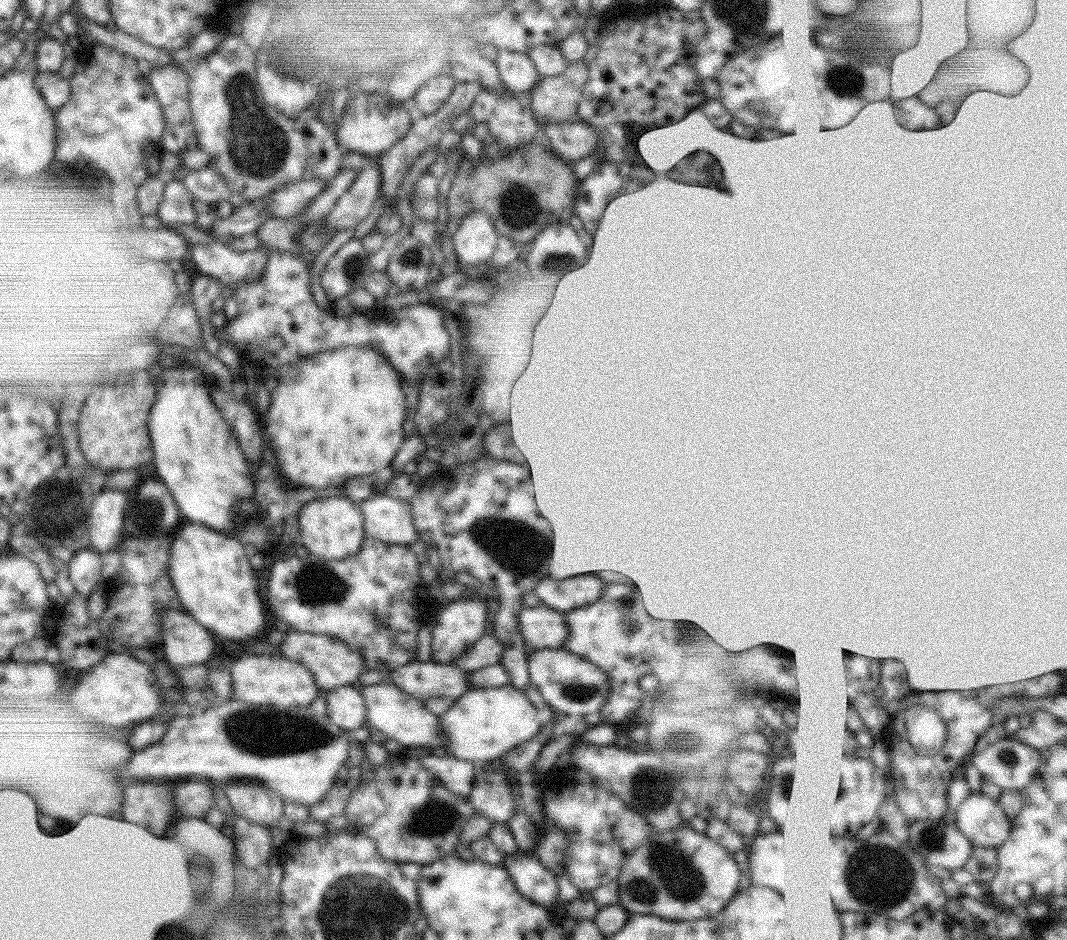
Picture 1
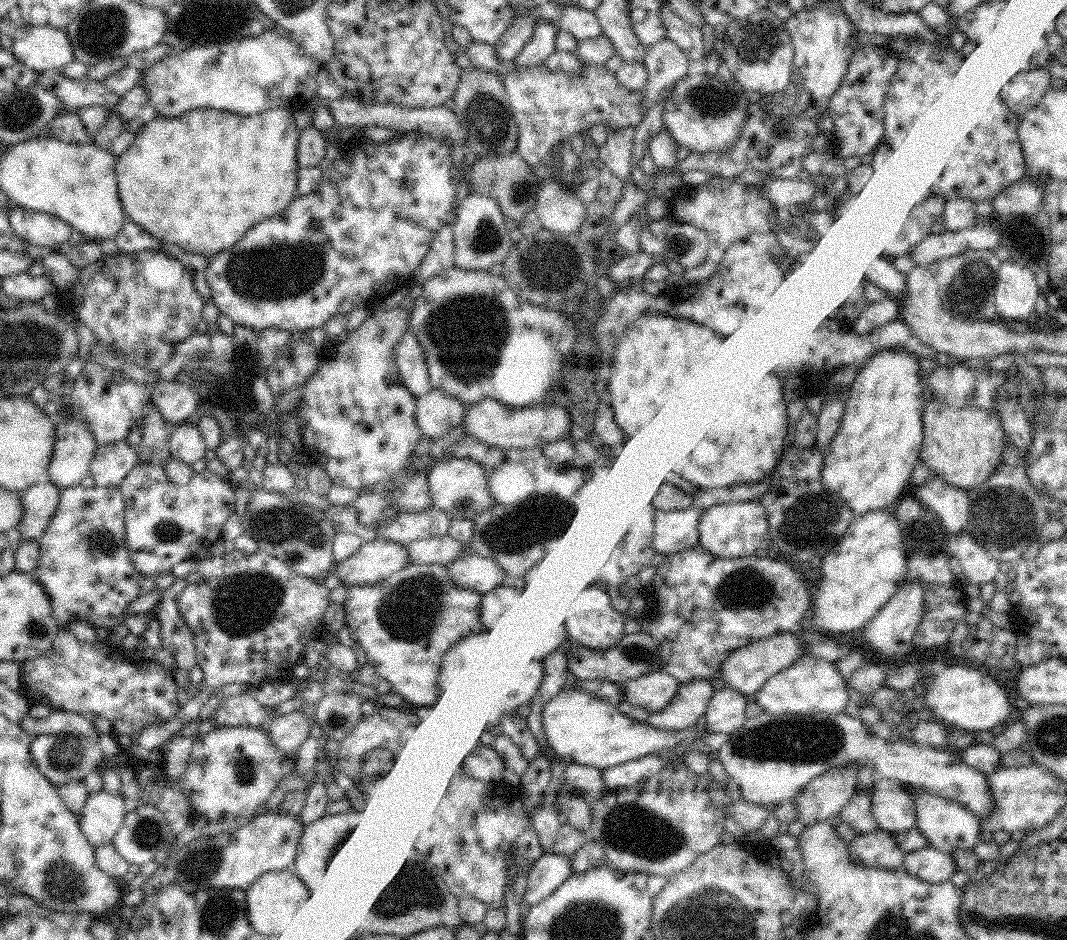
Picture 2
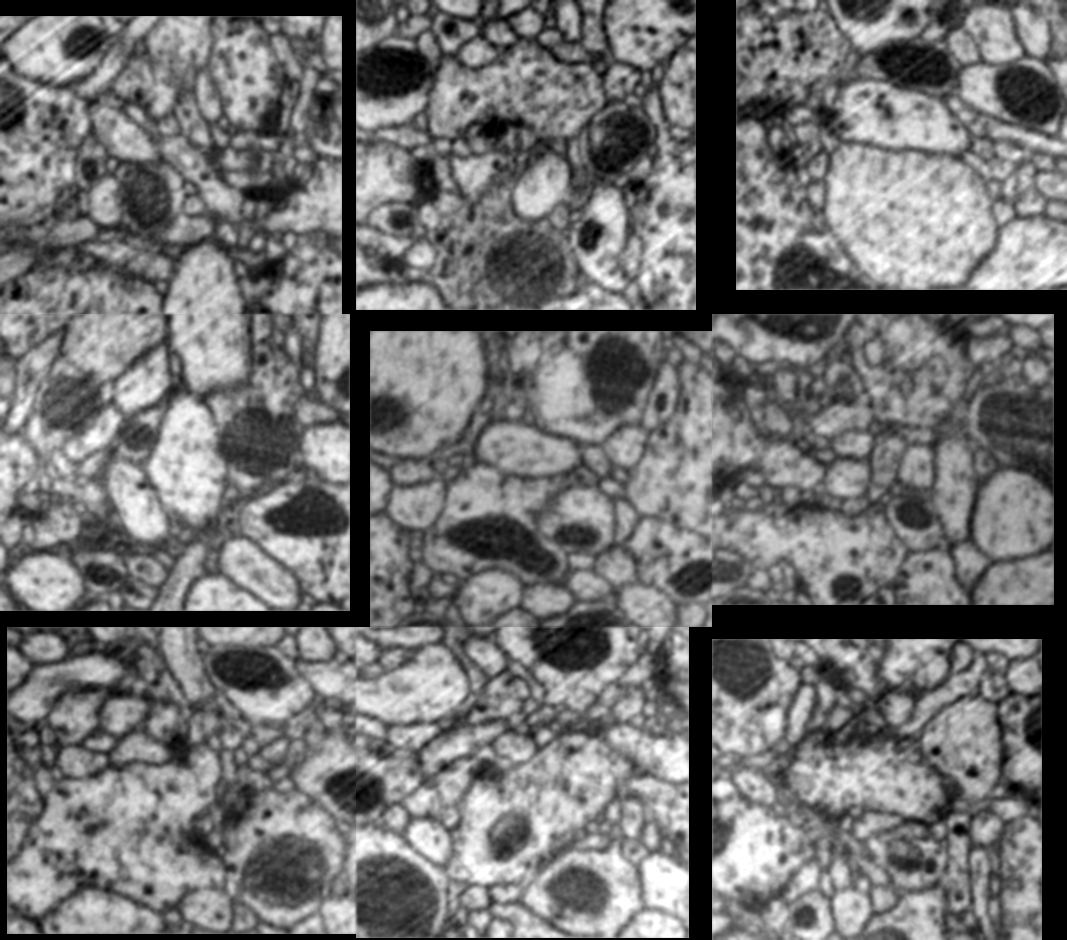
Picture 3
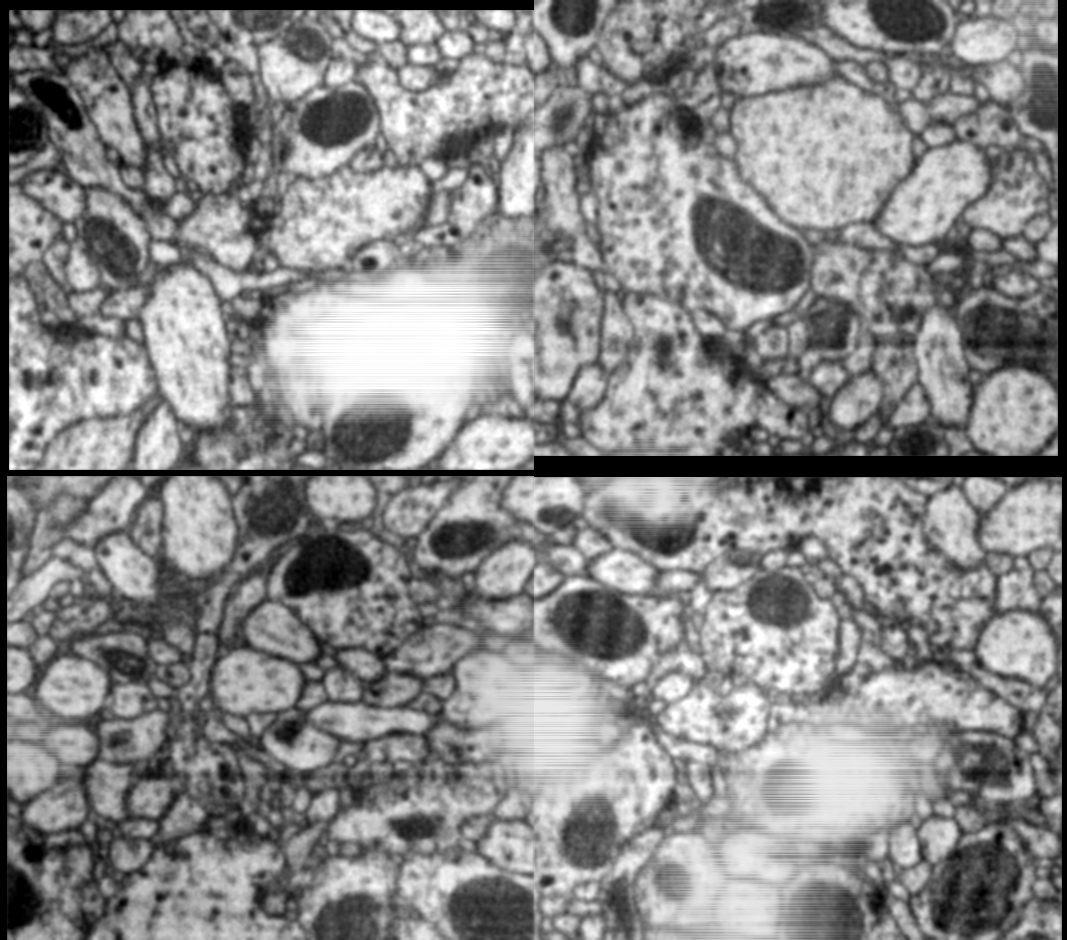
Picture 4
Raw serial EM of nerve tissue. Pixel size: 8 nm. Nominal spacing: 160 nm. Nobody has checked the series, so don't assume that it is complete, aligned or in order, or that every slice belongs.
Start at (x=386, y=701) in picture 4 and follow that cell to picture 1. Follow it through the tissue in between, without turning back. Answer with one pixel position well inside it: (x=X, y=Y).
(x=419, y=679)

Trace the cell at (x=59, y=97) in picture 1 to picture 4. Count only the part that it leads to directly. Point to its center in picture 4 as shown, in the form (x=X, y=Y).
(x=19, y=59)

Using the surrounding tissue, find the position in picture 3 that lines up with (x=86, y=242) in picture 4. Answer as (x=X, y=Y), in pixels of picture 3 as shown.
(x=115, y=167)

